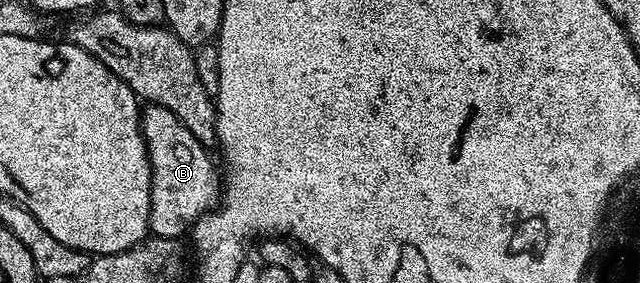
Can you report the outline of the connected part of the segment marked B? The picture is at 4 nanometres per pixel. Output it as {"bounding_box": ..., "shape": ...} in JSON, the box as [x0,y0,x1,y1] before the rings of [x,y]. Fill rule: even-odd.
{"bounding_box":[141,103,219,238],"shape":[[[150,103],[142,111],[141,133],[151,166],[150,233],[181,238],[184,232],[186,235],[192,229],[200,216],[210,211],[219,192],[219,168],[217,172],[209,157],[210,149],[197,141],[191,130],[171,110],[161,105]]]}

